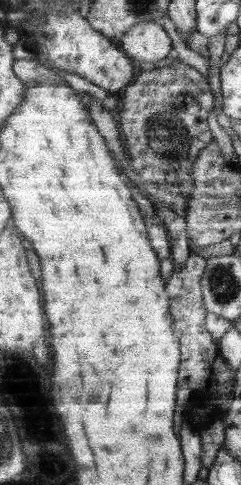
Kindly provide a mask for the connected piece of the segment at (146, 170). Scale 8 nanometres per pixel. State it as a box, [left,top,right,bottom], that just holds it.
[120,56,215,269]

